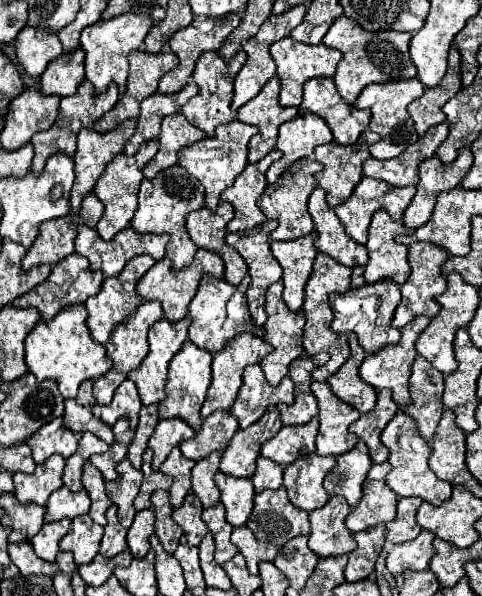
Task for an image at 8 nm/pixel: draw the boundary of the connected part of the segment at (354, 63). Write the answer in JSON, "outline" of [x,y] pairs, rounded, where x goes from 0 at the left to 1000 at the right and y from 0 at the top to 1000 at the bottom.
{"outline":[[[703,29],[678,59],[670,62],[670,72],[683,79],[695,79],[712,89],[712,102],[699,112],[699,122],[691,129],[699,153],[707,156],[716,173],[737,173],[745,156],[753,153],[757,143],[770,139],[803,139],[803,136],[832,136],[832,133],[853,133],[865,129],[865,116],[853,102],[849,92],[849,69],[853,55],[832,55],[832,52],[790,52],[790,55],[770,55],[745,45],[741,35],[724,29]]]}

